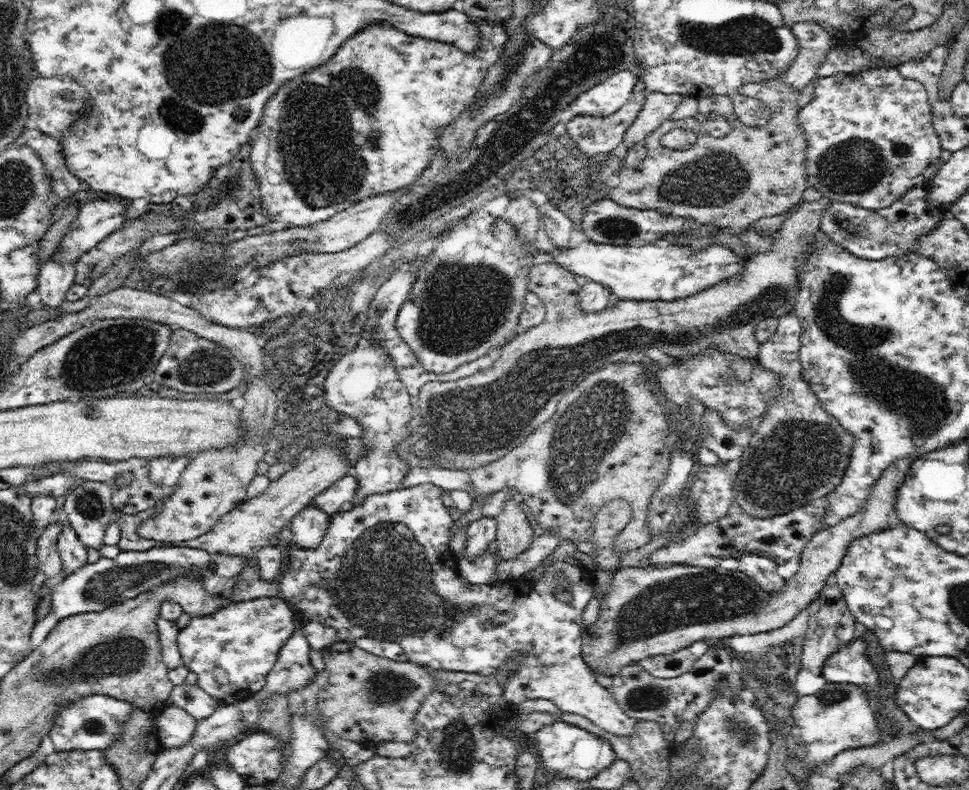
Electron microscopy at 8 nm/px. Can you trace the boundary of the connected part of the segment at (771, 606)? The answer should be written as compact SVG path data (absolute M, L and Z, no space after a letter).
M912 457L896 459L871 486L863 505L852 516L844 517L835 525L826 526L812 536L812 540L804 546L800 558L800 570L787 580L780 593L772 594L762 591L753 578L736 570L726 570L722 566L716 568L700 568L674 564L664 566L625 567L612 576L612 586L608 594L600 602L600 610L594 624L582 629L584 644L582 657L592 672L614 677L629 664L638 663L642 659L657 655L670 655L694 643L706 640L730 638L730 641L743 642L746 636L760 634L780 628L791 622L802 610L818 598L826 582L834 577L836 569L850 543L858 537L885 528L894 528L903 522L896 514L894 503L903 478L913 463Z

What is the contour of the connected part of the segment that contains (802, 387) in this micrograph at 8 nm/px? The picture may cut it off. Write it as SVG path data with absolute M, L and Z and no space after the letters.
M794 309L777 319L778 324L774 334L770 335L770 342L763 342L759 346L757 356L762 369L774 373L780 379L777 384L777 393L767 404L763 419L756 424L751 441L742 453L733 481L734 503L752 518L780 516L780 514L792 512L825 498L842 482L846 468L850 464L850 454L854 446L854 435L851 435L836 417L830 415L822 407L820 399L802 377L802 365L799 361L802 329L800 319L795 315Z

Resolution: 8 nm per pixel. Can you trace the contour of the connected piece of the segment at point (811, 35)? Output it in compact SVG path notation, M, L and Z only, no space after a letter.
M814 21L794 23L791 29L796 35L800 52L783 74L783 81L790 88L802 91L817 76L817 68L834 45L833 36Z

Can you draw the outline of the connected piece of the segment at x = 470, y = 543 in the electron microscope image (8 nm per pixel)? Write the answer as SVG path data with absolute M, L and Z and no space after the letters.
M481 516L467 526L464 557L475 557L493 548L497 533L497 520Z

